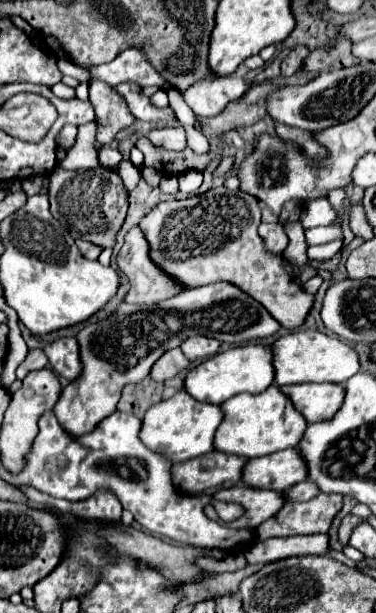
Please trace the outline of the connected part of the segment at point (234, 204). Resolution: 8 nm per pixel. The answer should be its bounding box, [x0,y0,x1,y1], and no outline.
[140,187,314,329]

